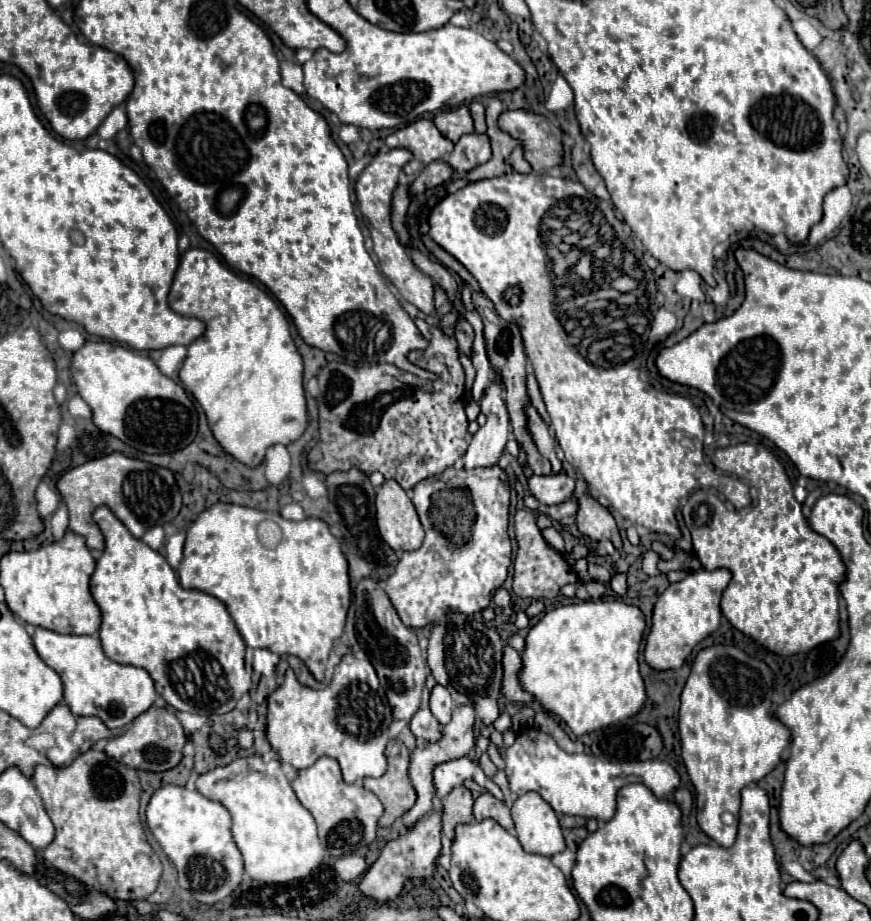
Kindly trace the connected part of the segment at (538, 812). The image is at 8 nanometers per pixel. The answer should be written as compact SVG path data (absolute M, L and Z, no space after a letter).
M524 793L520 795L514 805L512 805L512 819L516 823L516 833L518 833L518 841L522 843L522 847L528 853L536 853L536 855L556 855L560 851L566 849L564 837L562 837L562 829L558 823L558 817L554 813L554 809L538 795L538 793Z

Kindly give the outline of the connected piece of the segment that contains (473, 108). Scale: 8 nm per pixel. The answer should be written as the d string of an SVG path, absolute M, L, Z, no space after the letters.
M472 101L472 103L468 105L468 109L470 109L470 115L472 115L472 119L474 119L474 129L476 129L478 133L486 133L484 105L482 105L482 101Z

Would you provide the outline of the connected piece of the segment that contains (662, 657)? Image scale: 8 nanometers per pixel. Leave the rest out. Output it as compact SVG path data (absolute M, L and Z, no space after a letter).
M728 569L694 571L678 583L670 583L652 611L652 629L646 637L644 659L652 669L678 669L692 649L720 625L720 595L730 581Z

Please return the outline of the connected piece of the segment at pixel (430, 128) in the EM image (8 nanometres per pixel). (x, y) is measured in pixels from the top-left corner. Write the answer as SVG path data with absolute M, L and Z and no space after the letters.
M424 117L390 133L384 143L388 147L406 147L422 165L428 165L436 159L448 159L454 149L454 143L444 137L430 119Z

